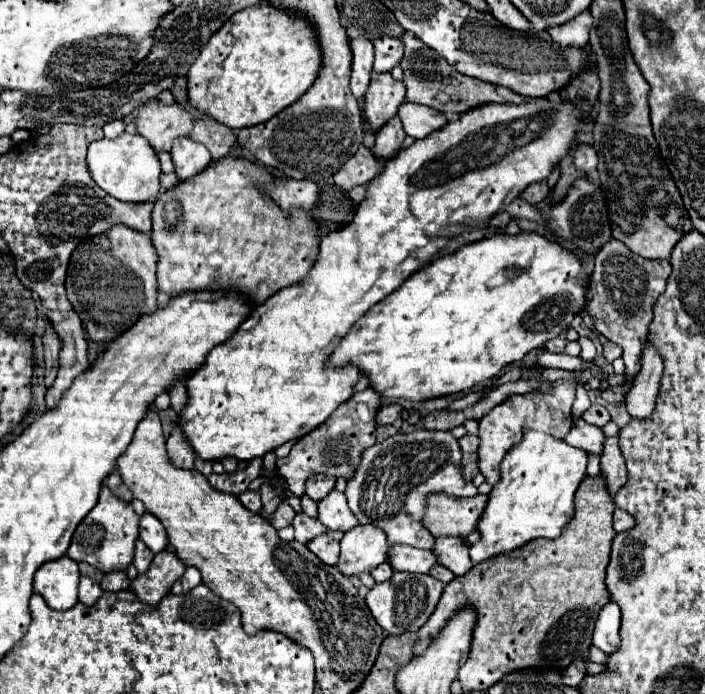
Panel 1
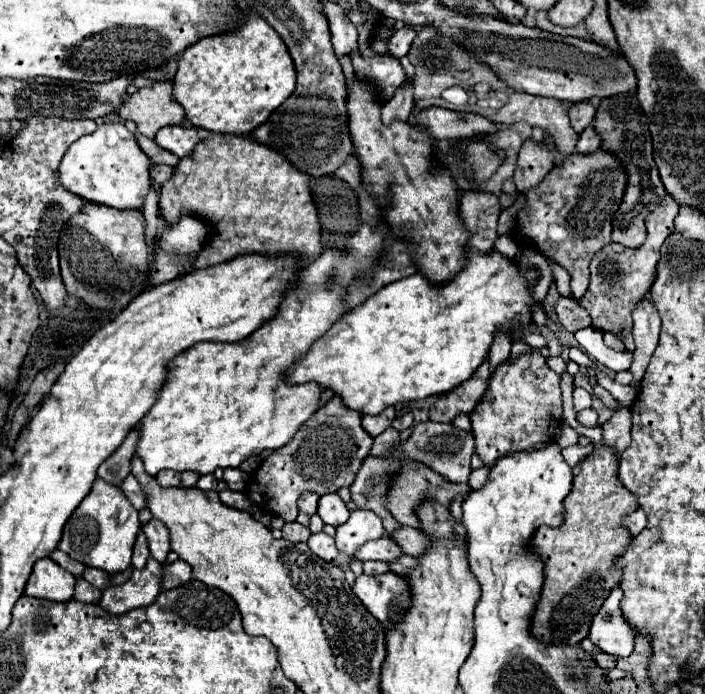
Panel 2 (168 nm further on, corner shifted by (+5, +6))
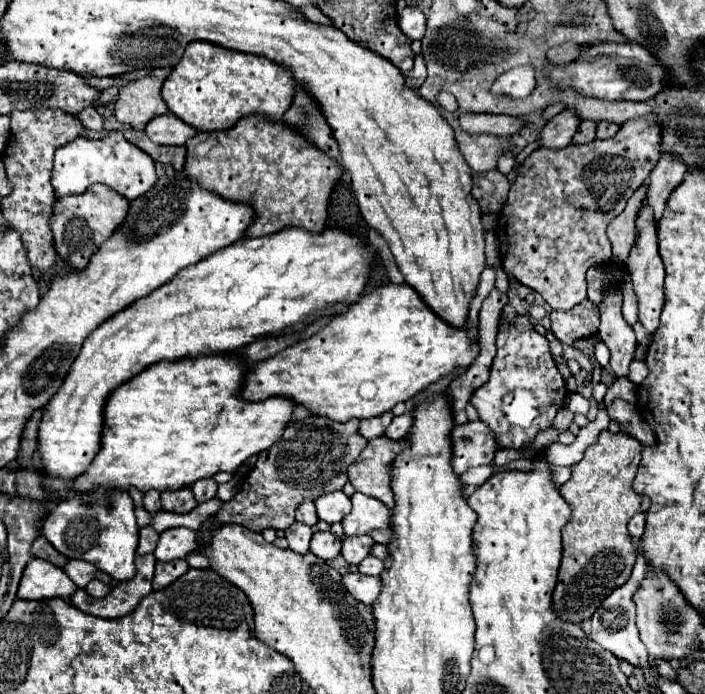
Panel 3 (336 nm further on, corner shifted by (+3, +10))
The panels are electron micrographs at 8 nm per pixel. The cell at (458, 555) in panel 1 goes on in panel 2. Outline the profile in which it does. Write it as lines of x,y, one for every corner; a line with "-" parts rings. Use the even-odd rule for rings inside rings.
397,526
397,532
391,532
387,536
399,544
403,554
411,554
411,556
419,556
431,544
431,538
425,532
409,526

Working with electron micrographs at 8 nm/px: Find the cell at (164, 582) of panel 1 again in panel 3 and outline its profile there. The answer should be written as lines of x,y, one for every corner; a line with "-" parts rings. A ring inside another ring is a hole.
153,554
137,556
137,572
131,580
115,584
115,588
105,598
91,598
85,590
77,590
69,600
79,610
95,614
99,618
121,618
127,616
145,596
153,592
153,570
157,558

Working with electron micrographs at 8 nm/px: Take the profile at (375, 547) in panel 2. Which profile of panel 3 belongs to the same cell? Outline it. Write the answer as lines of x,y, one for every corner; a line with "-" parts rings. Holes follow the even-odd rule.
351,536
351,538
343,538
343,558
349,564
359,564
363,558
369,556
371,546
375,544
375,540
371,536

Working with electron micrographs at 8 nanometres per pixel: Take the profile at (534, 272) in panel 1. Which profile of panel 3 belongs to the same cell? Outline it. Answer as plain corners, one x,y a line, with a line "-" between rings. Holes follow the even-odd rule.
385,284
361,296
347,312
335,316
323,330
307,340
301,340
283,352
257,362
245,380
243,398
259,402
271,396
291,396
297,404
305,404
313,414
327,416
337,422
351,418
373,418
391,410
399,402
407,402
429,384
453,374
455,370
467,370
479,354
479,338
469,336
467,326
451,326
419,298
409,284

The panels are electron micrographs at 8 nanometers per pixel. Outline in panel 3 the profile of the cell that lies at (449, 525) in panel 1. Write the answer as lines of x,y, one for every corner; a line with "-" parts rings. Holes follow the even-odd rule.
377,436
369,440
367,448
349,468
349,480
357,488
357,492
377,498
389,510
395,510
391,490
391,464
407,446
407,438
391,440
387,436

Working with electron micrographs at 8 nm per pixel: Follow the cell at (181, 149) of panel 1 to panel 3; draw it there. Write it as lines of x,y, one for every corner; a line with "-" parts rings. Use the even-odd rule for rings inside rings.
171,112
151,120
145,132
155,144
165,144
165,146
185,146
185,142
197,134
195,128
191,128

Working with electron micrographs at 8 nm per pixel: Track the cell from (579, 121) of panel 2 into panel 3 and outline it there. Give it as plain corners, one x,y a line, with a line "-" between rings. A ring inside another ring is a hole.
581,120
579,130
573,136
575,144
583,144
583,142
591,142
595,138
595,122
593,120

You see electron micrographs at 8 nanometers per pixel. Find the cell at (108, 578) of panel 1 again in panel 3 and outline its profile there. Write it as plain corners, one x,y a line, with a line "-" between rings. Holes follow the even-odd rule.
69,560
69,564
63,570
79,588
85,588
95,578
95,572
97,572
97,568
85,560

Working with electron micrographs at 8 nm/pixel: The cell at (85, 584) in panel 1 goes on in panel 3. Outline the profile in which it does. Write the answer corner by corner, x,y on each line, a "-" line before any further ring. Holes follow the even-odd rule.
91,580
91,582
87,584
87,588
85,588
85,592
87,592
89,596
93,596
93,598
103,598
103,596
109,594
109,590
111,590
111,586
109,586
109,584
103,584
101,580

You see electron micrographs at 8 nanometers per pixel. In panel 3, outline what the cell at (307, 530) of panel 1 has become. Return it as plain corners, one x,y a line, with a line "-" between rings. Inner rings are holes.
295,522
295,524
291,524
291,528
285,530
285,538
289,542
289,548
299,552
299,554
305,554
309,550
311,534
313,534
311,526
301,524
301,522

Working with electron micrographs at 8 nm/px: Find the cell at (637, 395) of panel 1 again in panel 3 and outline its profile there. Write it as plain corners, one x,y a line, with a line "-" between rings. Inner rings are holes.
645,206
639,212
637,220
637,238
635,238
635,248
631,248
629,260
627,260
627,270
635,288
635,296
639,300
639,322
647,328
649,334
653,334
659,328
659,316
663,310
663,260
659,256
659,240
657,240
657,226
651,216
651,210

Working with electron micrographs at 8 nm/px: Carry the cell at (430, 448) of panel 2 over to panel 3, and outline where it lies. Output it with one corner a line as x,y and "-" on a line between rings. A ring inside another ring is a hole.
481,420
457,424
451,430
451,468
461,474
473,466
491,464
499,446
487,424

